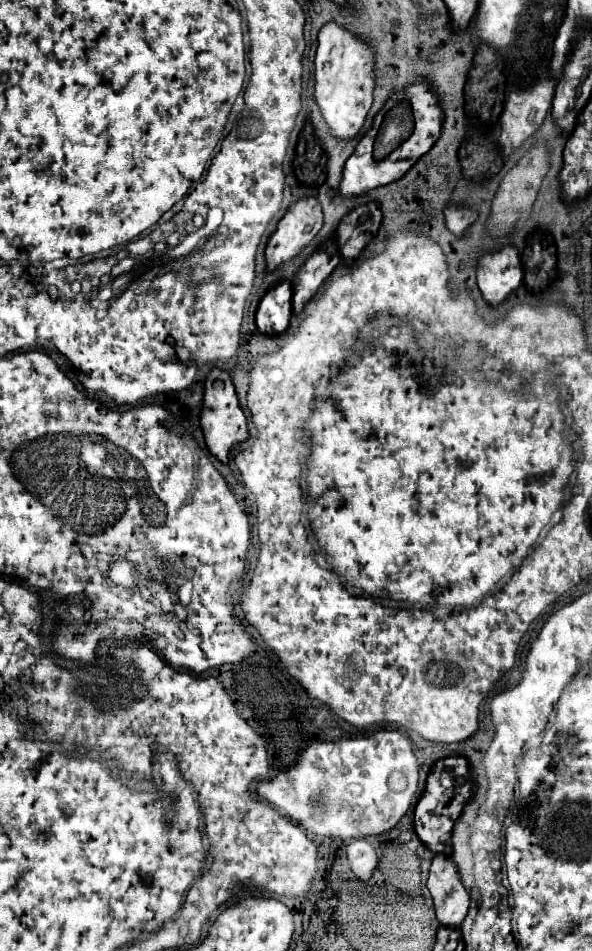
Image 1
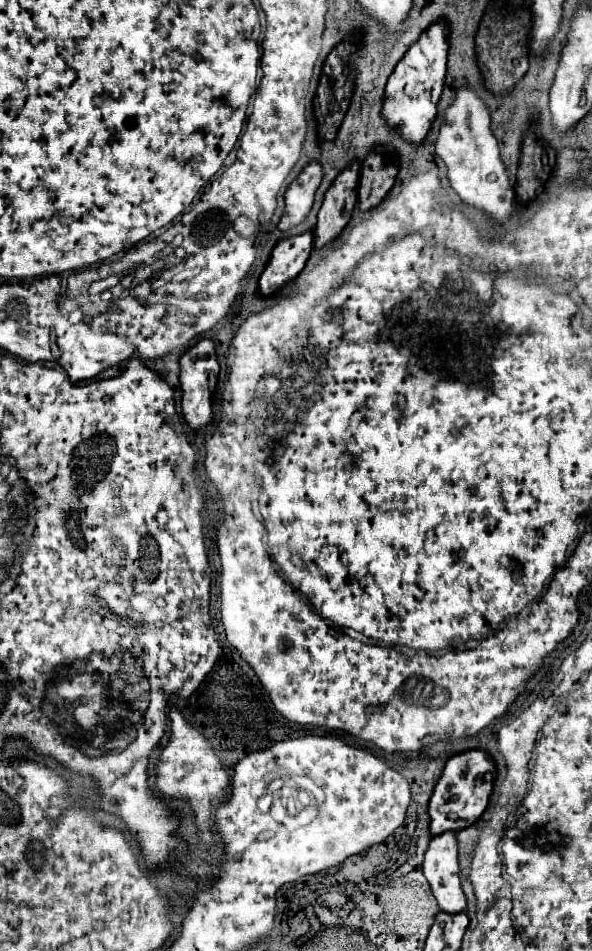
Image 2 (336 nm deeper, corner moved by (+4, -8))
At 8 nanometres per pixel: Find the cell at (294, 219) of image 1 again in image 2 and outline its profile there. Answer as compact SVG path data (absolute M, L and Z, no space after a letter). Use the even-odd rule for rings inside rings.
M308 163L308 167L302 169L302 173L290 183L288 191L286 191L286 211L280 219L278 229L286 231L298 223L304 221L304 217L308 215L312 201L314 201L314 193L318 189L322 181L322 167L320 163Z

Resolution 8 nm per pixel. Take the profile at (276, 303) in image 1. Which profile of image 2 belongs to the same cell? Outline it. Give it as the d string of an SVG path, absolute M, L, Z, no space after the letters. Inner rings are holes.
M312 231L300 233L296 237L288 237L276 243L272 249L272 257L266 263L264 273L260 275L260 293L270 297L284 283L294 279L306 265L312 247L314 247Z

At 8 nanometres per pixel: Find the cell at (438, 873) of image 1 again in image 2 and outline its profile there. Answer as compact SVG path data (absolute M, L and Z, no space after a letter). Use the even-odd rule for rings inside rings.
M446 831L432 837L424 857L424 875L442 911L460 913L466 909L466 897L458 877L456 833Z

